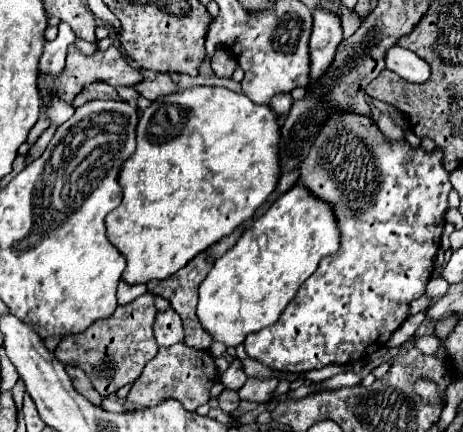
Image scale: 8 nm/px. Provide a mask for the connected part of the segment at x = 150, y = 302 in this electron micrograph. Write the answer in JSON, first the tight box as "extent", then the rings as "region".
{"extent":[55,292,157,396],"region":[[[145,292],[139,298],[135,298],[131,304],[117,306],[117,310],[103,320],[95,320],[85,332],[63,336],[59,346],[55,348],[55,356],[63,364],[79,366],[87,372],[93,388],[101,396],[115,394],[121,386],[133,382],[141,370],[143,364],[155,356],[157,342],[153,336],[153,322],[157,316],[155,308],[155,294]]]}

